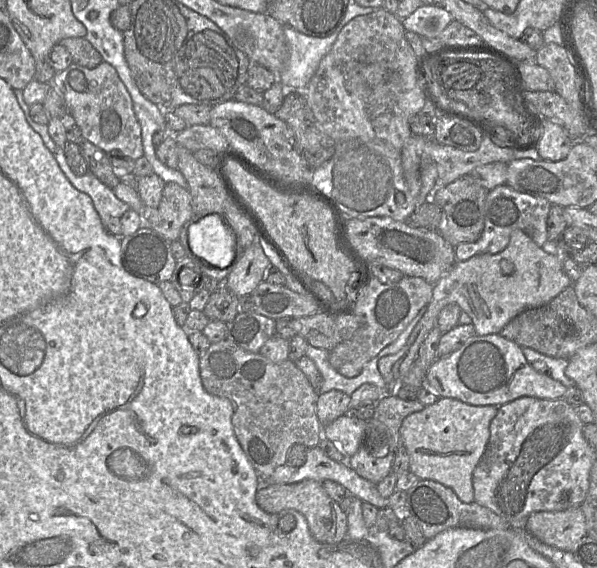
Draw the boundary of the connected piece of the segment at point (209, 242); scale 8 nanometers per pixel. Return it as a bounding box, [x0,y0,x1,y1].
[188,214,235,268]

